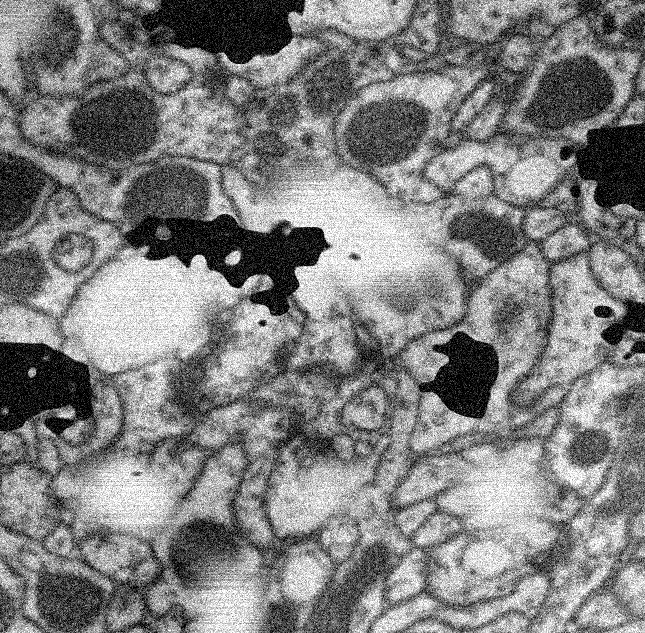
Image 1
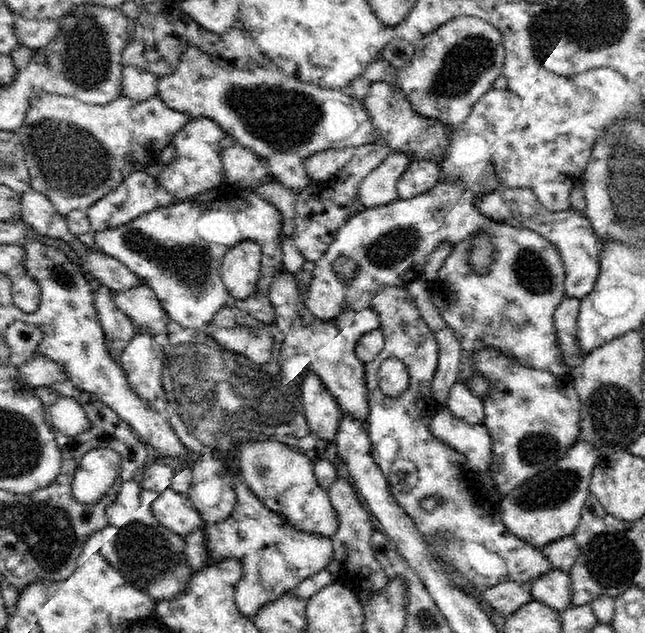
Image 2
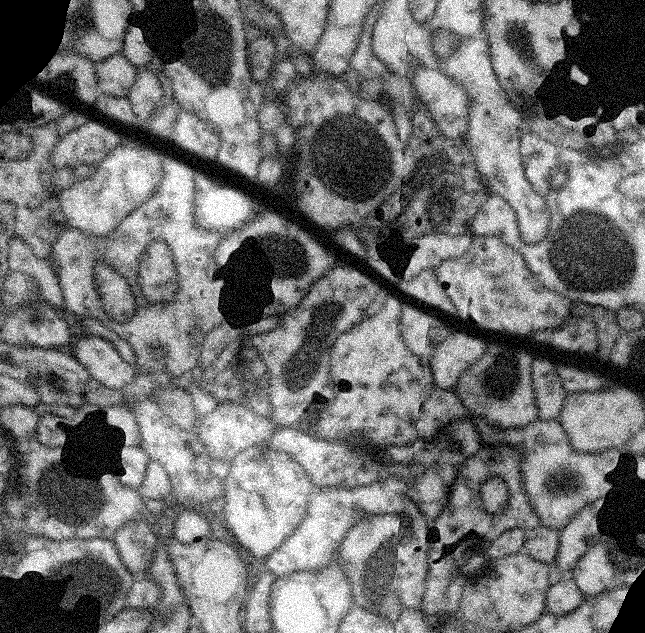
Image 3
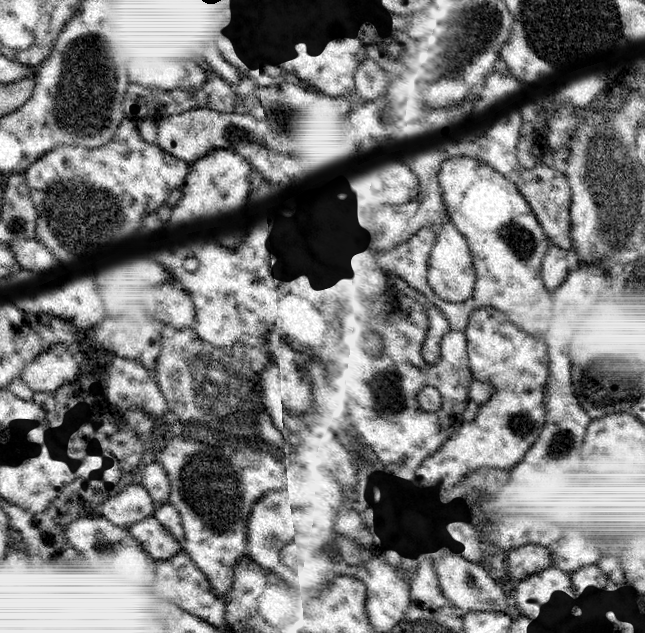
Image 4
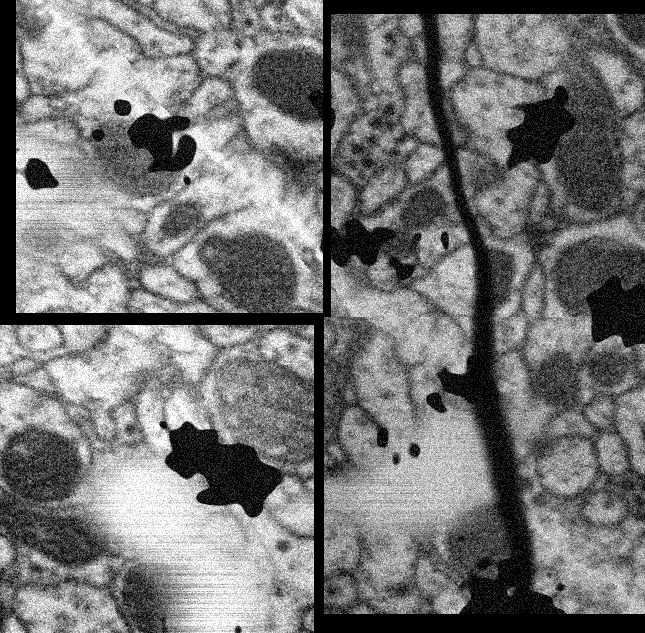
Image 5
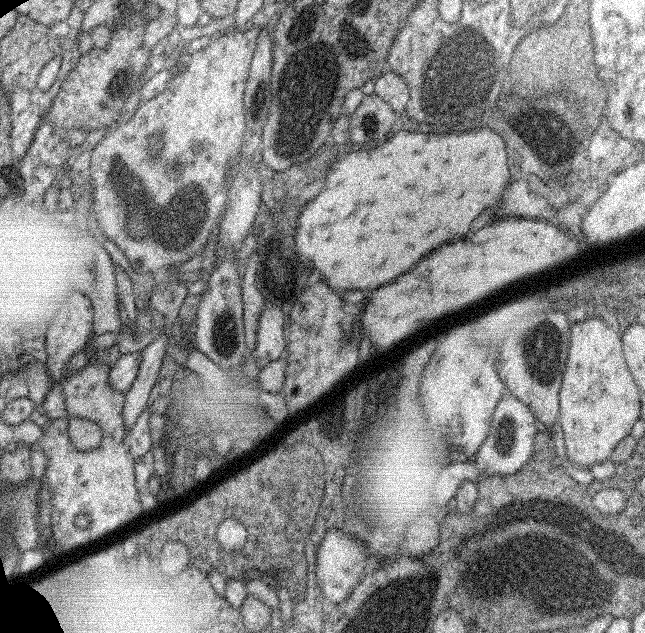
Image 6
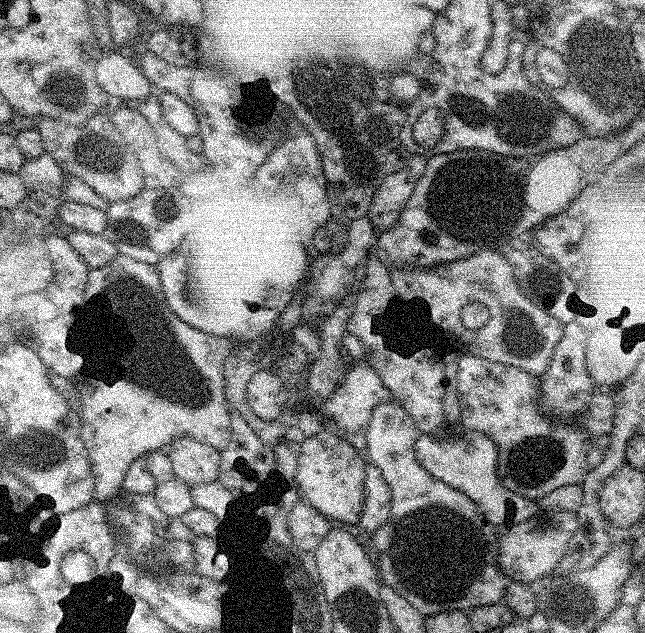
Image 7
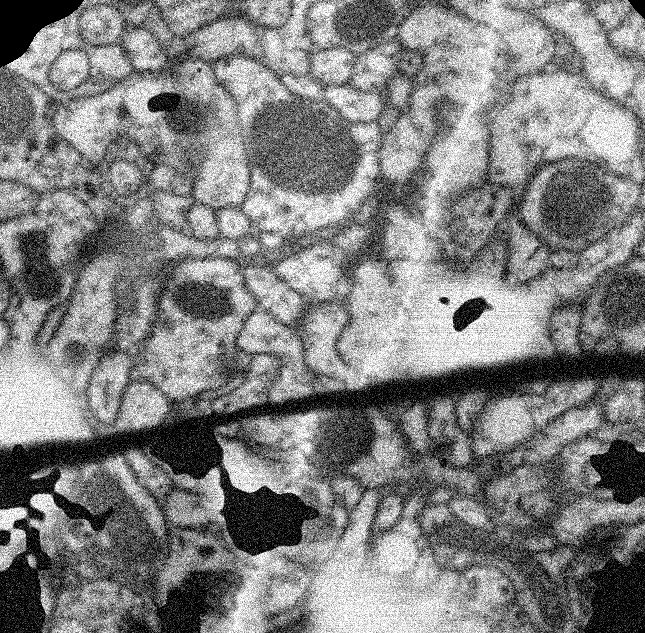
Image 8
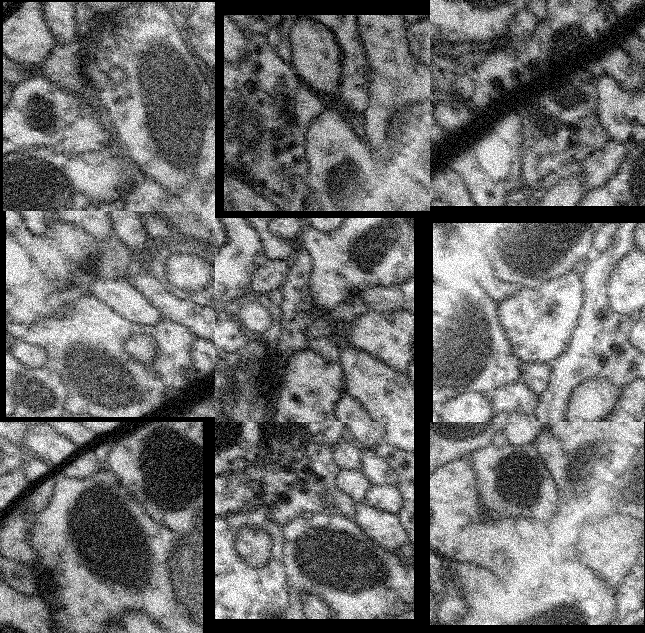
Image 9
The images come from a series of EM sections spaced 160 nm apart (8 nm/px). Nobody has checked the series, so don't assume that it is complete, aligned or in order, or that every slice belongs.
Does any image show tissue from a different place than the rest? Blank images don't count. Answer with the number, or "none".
6

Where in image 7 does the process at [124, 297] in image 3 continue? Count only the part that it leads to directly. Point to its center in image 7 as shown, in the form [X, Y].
[50, 322]

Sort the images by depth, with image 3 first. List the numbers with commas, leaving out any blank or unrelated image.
3, 1, 7, 9, 5, 2, 4, 8

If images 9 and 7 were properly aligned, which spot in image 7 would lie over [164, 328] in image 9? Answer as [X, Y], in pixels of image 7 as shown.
[150, 93]

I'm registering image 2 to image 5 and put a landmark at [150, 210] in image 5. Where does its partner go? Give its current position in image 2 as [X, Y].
[90, 209]

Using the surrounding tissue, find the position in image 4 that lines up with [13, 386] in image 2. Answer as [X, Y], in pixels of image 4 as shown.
[22, 396]

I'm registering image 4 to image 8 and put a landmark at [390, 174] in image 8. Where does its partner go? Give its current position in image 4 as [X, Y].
[154, 409]

